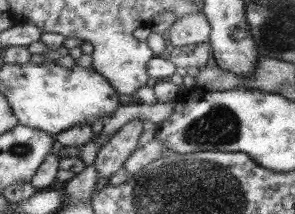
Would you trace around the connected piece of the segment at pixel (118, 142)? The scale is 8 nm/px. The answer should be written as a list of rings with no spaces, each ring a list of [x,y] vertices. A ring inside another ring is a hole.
[[[134,119],[126,123],[120,131],[100,147],[93,161],[97,179],[110,178],[116,171],[122,169],[129,155],[135,151],[142,132],[142,121]]]

